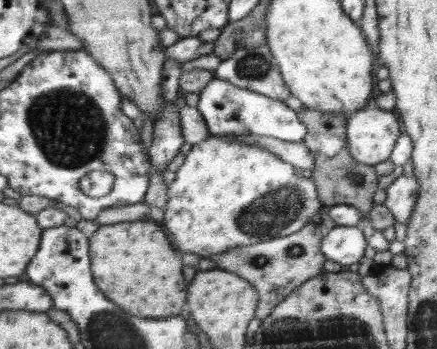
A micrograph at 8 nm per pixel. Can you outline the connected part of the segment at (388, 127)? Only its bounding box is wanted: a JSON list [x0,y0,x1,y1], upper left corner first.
[347,106,400,166]

